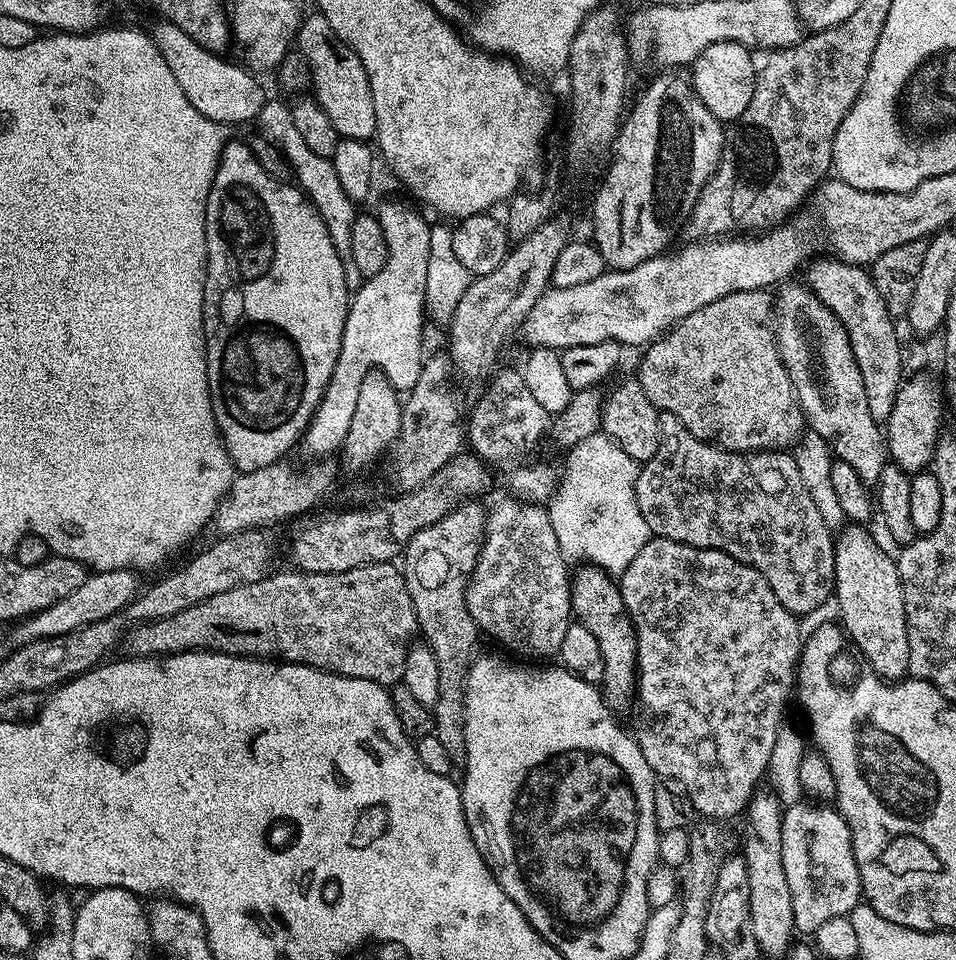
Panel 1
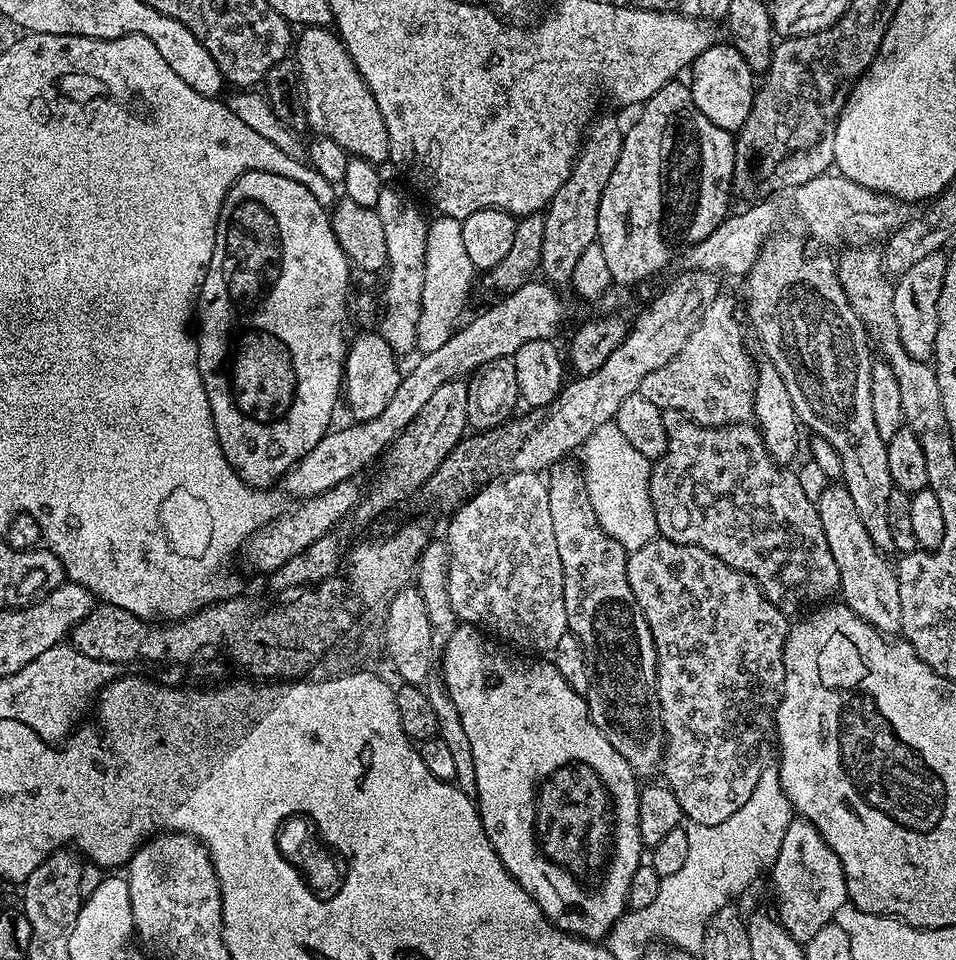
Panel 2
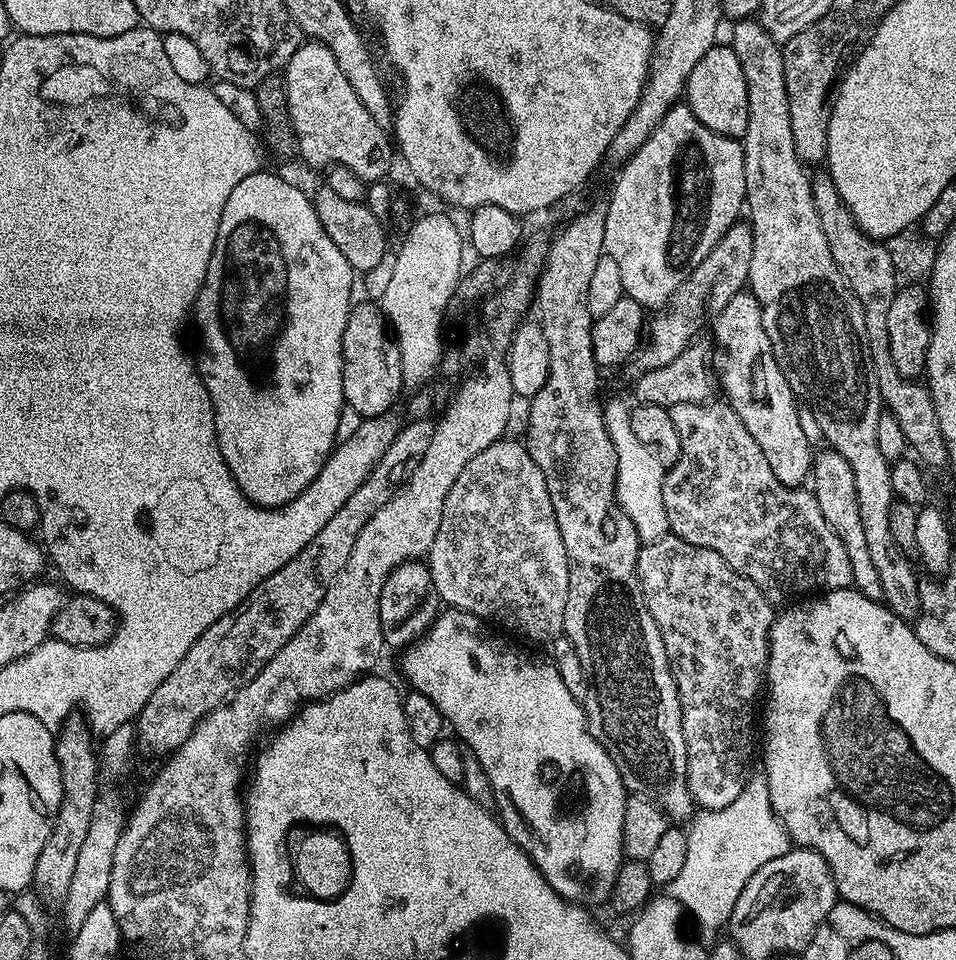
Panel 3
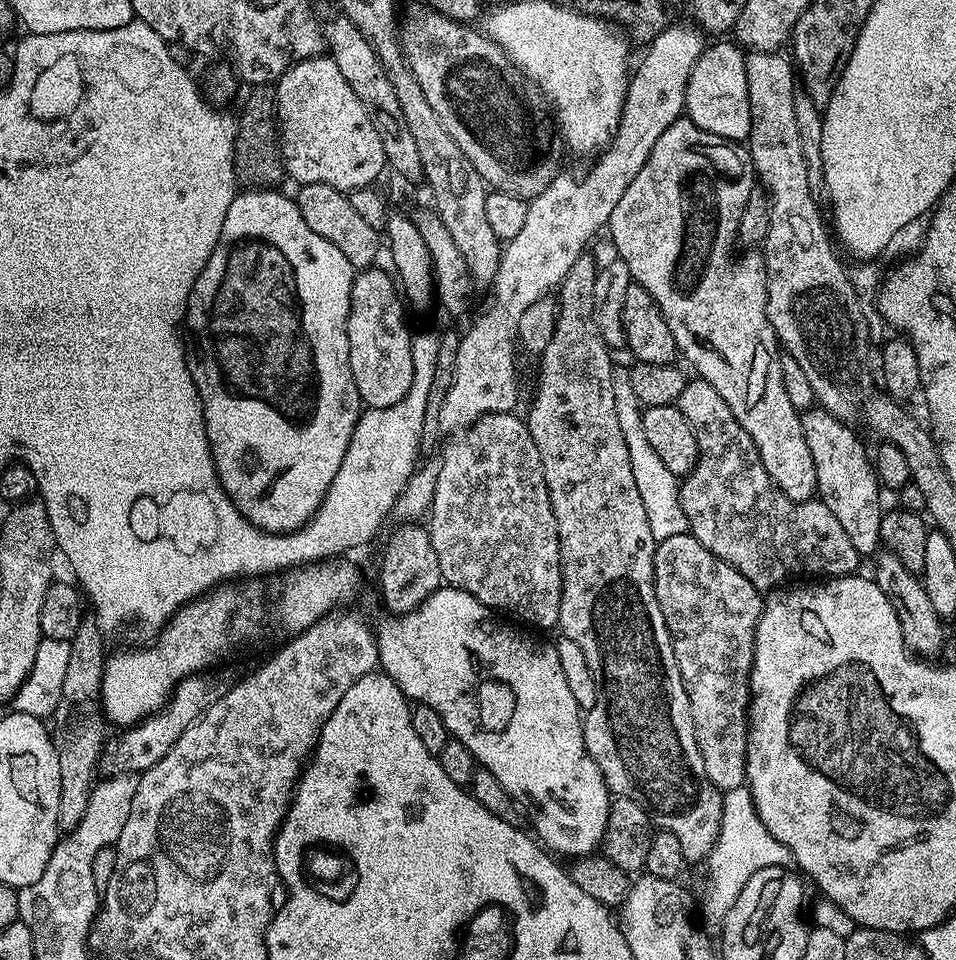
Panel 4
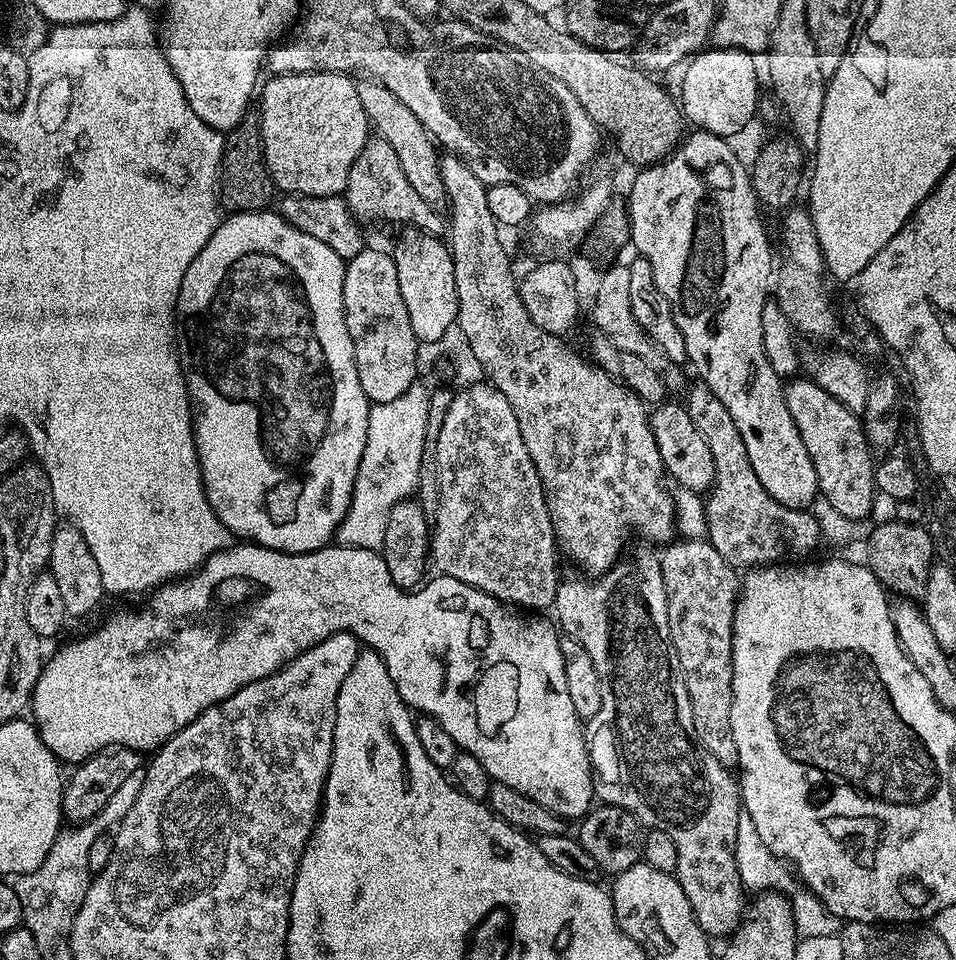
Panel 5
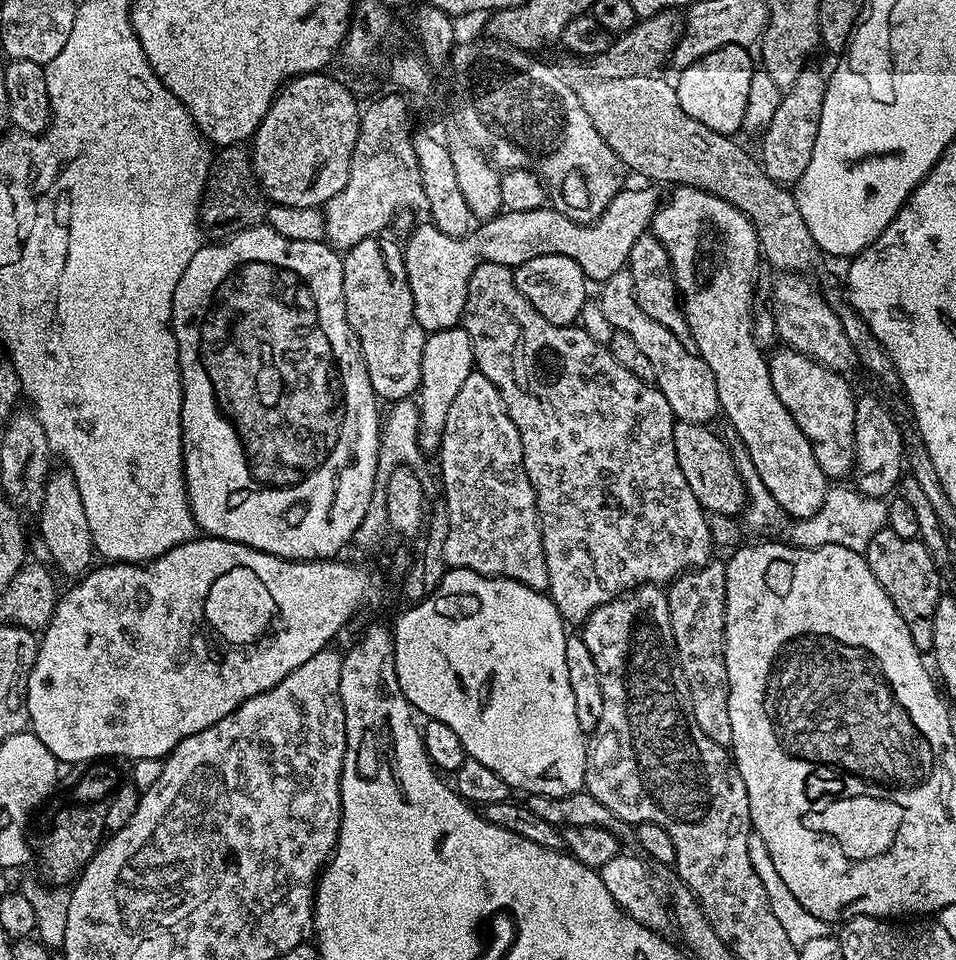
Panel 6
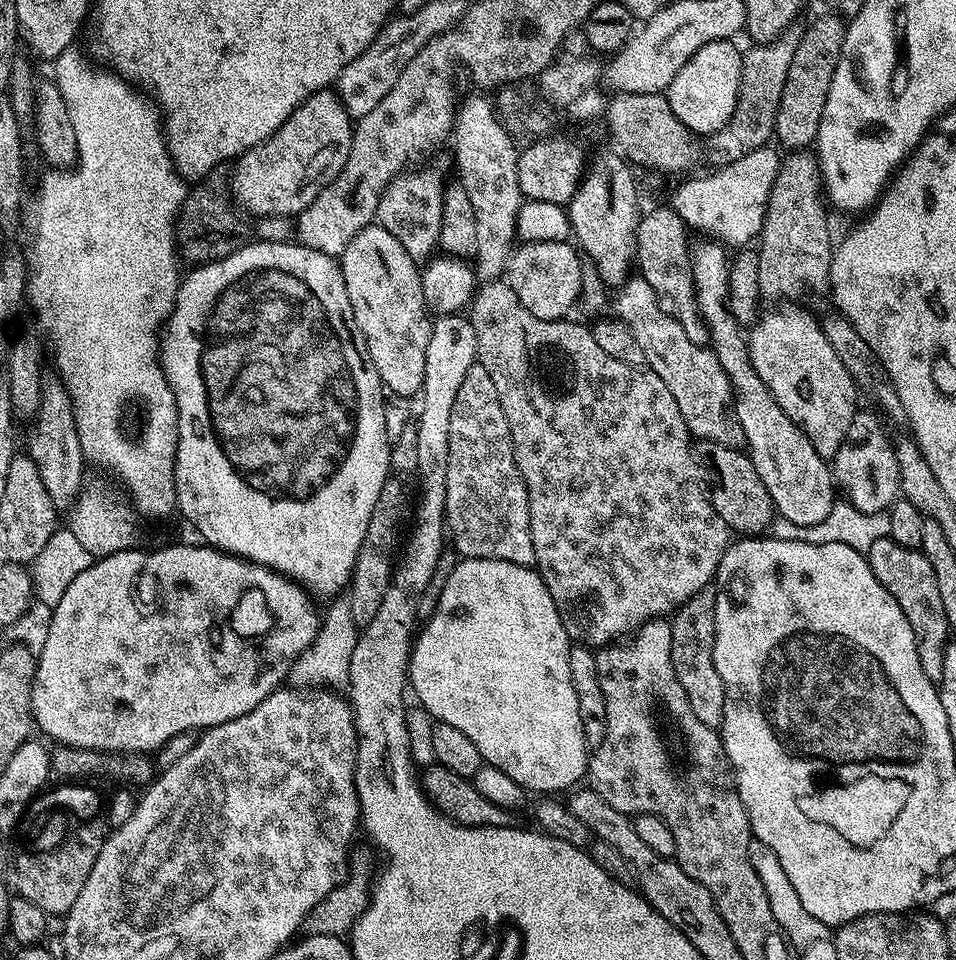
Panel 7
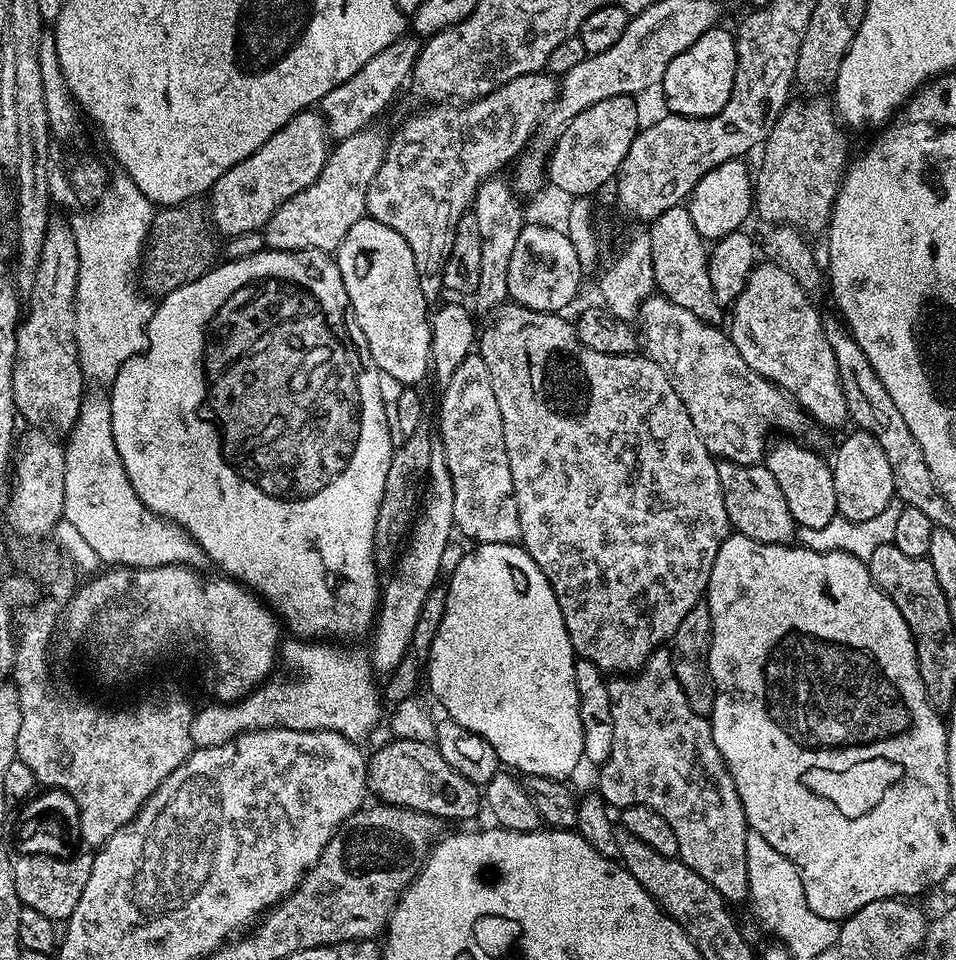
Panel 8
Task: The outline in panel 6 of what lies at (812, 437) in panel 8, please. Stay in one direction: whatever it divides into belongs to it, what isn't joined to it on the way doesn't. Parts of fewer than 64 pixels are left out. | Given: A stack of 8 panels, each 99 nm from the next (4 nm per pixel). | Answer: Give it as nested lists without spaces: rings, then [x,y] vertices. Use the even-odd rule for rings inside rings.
[[[625,266],[617,273],[603,281],[604,288],[598,293],[598,299],[602,306],[602,314],[606,314],[606,322],[617,332],[630,334],[634,342],[638,342],[642,354],[650,358],[650,366],[654,366],[655,385],[660,393],[670,402],[670,410],[676,415],[677,420],[694,422],[695,424],[711,425],[715,416],[721,415],[718,402],[718,386],[714,382],[714,374],[710,366],[697,353],[686,350],[682,342],[662,322],[654,322],[646,310],[638,304],[638,298],[634,292],[634,278],[630,270]]]

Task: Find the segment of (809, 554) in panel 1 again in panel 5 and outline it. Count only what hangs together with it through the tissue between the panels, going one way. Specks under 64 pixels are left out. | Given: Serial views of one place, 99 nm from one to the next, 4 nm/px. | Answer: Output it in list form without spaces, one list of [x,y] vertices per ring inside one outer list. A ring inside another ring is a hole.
[[[703,382],[696,385],[688,392],[686,407],[690,418],[694,418],[694,426],[702,430],[706,438],[706,446],[710,446],[710,454],[714,454],[714,482],[706,493],[704,500],[704,513],[708,527],[707,540],[712,543],[714,550],[726,558],[726,562],[737,570],[751,570],[765,564],[779,564],[789,558],[800,558],[807,552],[815,550],[822,544],[820,521],[808,510],[782,506],[770,494],[766,494],[766,486],[758,482],[758,474],[754,474],[754,466],[750,466],[750,454],[746,454],[746,442],[742,442],[742,434],[738,434],[738,426],[734,426],[734,418],[730,418],[730,410],[722,406],[718,394],[710,390]]]

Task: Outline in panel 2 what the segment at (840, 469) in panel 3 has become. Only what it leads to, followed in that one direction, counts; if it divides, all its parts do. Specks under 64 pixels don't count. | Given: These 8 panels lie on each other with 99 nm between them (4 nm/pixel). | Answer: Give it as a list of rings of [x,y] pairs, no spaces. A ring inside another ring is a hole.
[[[832,482],[820,492],[820,497],[815,497],[814,503],[818,510],[818,518],[822,518],[822,530],[826,530],[826,542],[830,542],[830,554],[834,554],[834,562],[838,562],[838,574],[840,575],[839,595],[843,603],[847,604],[858,618],[870,622],[878,631],[891,634],[900,632],[902,622],[902,602],[898,595],[898,578],[896,577],[895,567],[890,563],[889,557],[882,554],[870,542],[870,534],[866,534],[866,526],[862,526],[862,518],[858,518],[858,509],[854,507],[854,502],[850,498],[850,490],[846,490],[843,483]]]

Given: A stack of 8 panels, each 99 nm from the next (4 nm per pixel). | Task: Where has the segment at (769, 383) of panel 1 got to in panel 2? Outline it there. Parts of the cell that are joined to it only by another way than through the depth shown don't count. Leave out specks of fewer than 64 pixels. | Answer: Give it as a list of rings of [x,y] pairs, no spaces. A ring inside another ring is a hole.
[[[721,294],[704,311],[686,346],[682,346],[666,366],[642,378],[638,395],[654,402],[661,410],[673,408],[685,412],[696,424],[725,428],[728,424],[743,424],[753,419],[756,370],[757,365],[752,364],[748,344],[744,341],[736,304],[727,294]]]

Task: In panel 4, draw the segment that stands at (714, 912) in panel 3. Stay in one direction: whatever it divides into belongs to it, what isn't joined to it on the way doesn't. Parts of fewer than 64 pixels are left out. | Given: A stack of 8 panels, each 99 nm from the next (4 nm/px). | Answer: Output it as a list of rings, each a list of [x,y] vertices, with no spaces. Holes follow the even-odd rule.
[[[746,786],[735,788],[723,793],[723,797],[724,809],[720,819],[718,838],[712,843],[712,850],[708,853],[706,861],[706,867],[708,867],[708,904],[717,914],[728,912],[730,906],[734,906],[734,902],[738,902],[738,894],[742,894],[742,886],[746,886],[746,882],[750,882],[750,878],[754,878],[754,874],[758,870],[770,866],[786,868],[790,864],[788,848],[782,846],[782,842],[778,842],[778,838],[774,838],[774,834],[770,834],[770,830],[766,830],[766,826],[762,826],[762,818],[758,818],[756,813],[752,791]]]

